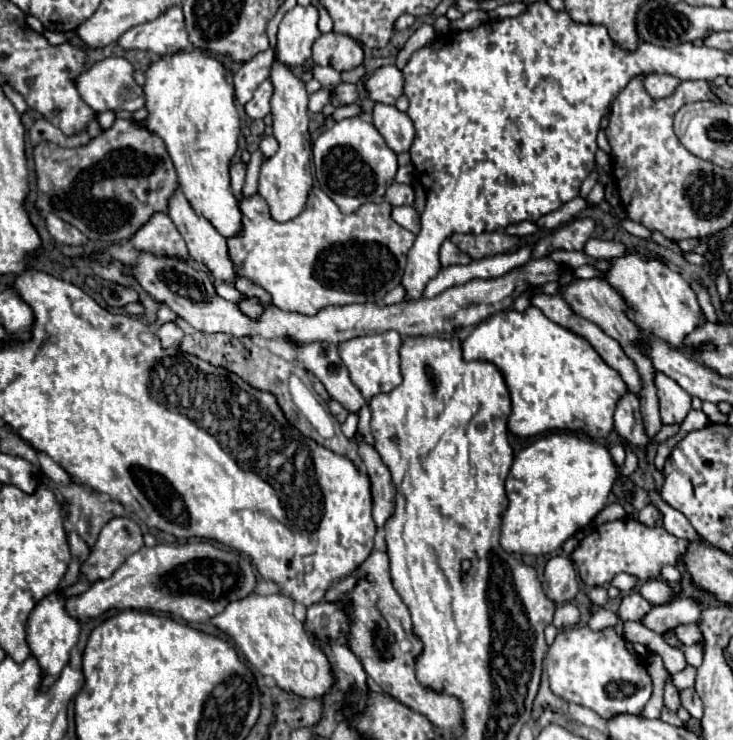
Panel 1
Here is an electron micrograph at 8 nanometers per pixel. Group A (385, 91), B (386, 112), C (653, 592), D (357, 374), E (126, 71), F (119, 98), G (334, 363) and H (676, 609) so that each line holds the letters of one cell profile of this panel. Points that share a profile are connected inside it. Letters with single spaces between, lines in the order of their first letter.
A
B
C
D
E F
G
H

